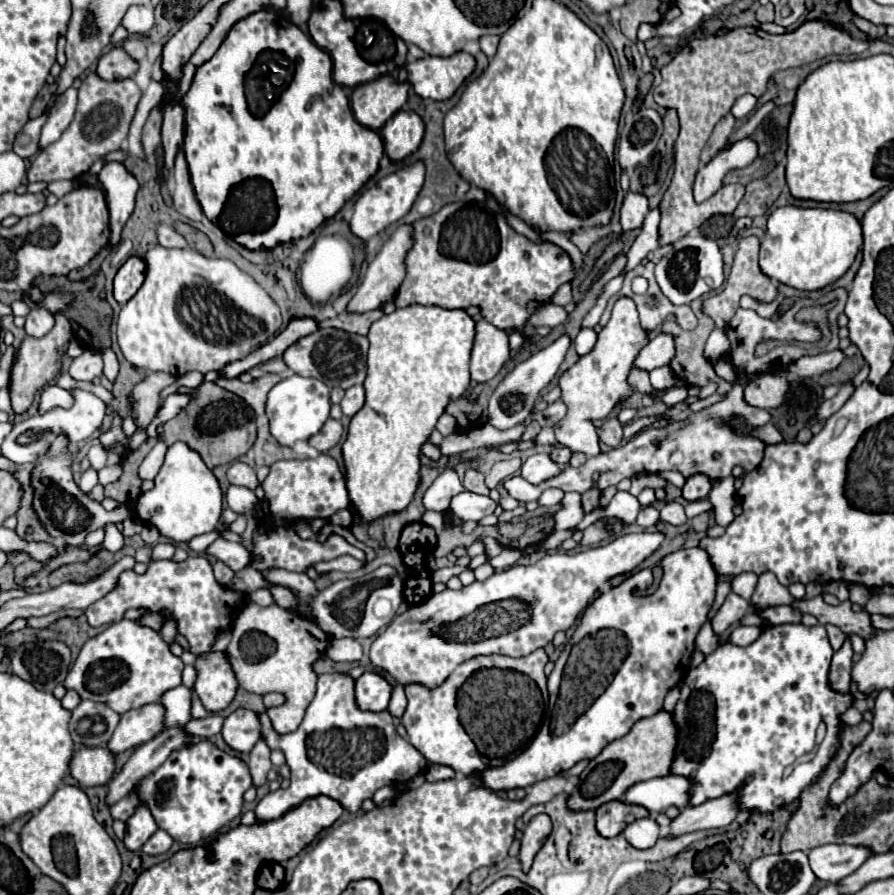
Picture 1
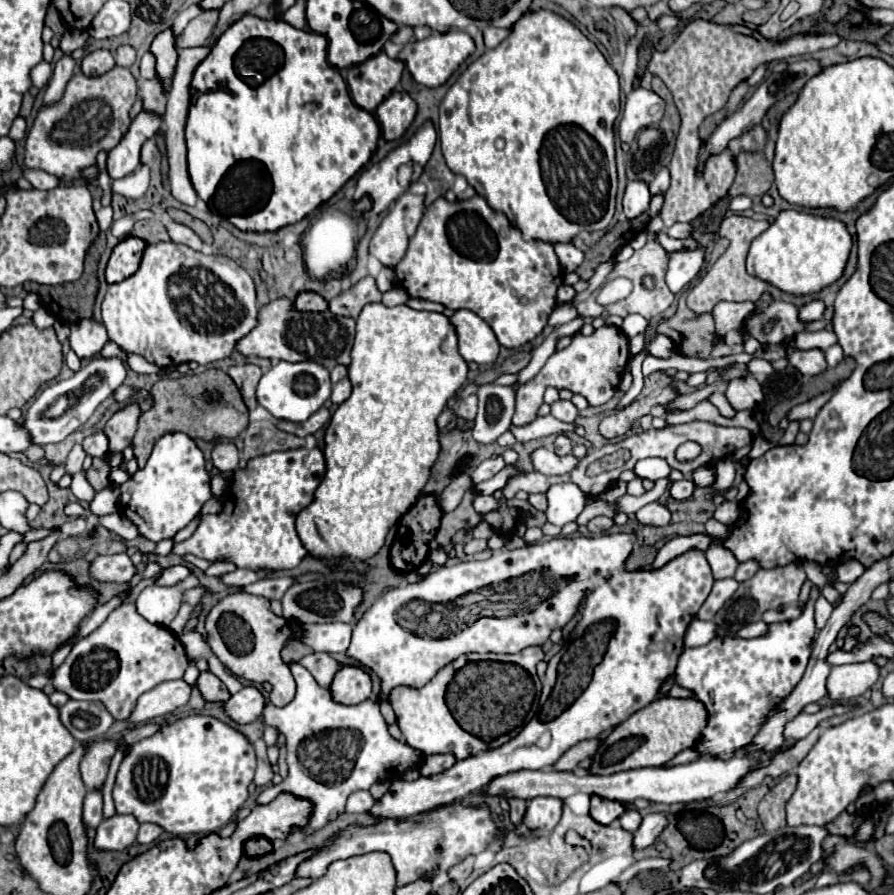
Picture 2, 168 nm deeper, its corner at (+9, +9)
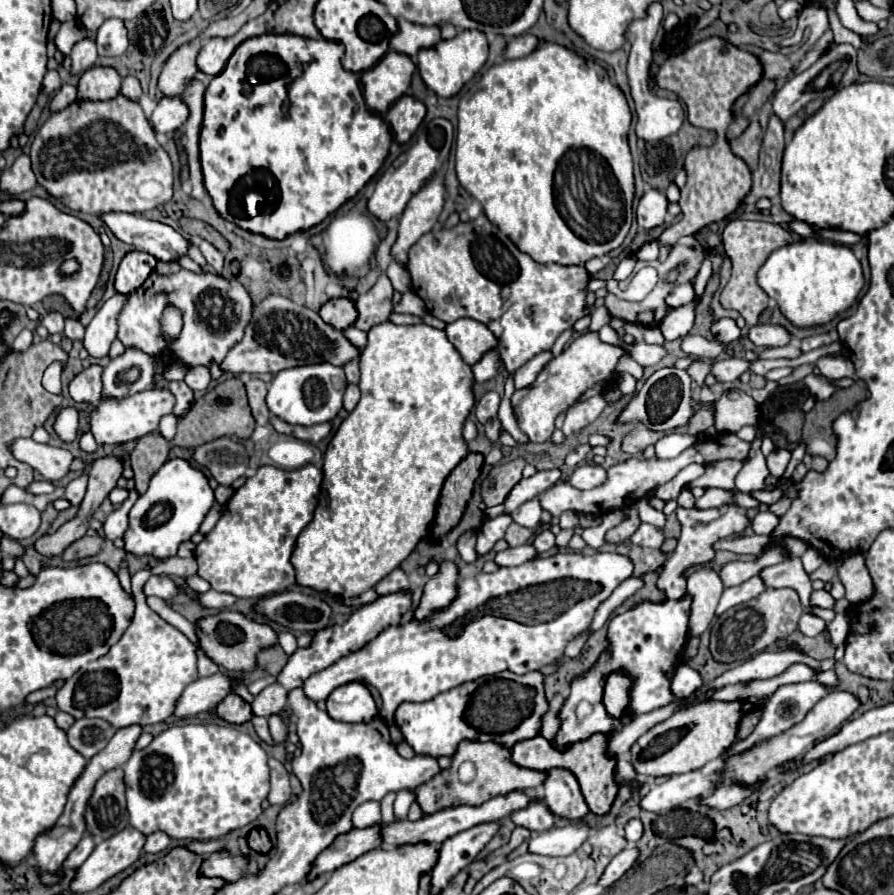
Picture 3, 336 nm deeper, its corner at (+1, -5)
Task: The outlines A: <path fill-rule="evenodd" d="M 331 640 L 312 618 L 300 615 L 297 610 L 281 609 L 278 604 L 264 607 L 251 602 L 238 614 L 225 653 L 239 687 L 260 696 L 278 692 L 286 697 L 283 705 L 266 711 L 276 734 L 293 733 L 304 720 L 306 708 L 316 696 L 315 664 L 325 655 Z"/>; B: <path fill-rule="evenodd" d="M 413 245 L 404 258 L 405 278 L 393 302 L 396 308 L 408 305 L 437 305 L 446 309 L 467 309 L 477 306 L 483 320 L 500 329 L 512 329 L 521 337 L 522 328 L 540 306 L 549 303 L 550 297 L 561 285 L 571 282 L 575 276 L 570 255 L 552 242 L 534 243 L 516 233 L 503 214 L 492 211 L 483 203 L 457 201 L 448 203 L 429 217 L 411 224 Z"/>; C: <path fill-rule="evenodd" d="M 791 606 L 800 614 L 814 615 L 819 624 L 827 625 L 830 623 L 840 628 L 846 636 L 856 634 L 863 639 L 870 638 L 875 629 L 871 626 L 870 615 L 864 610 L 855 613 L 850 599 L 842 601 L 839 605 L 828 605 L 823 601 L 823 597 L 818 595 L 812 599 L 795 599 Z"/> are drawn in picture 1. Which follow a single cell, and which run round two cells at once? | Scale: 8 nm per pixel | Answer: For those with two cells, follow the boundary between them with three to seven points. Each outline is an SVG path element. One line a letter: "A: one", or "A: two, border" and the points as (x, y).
A: one
B: one
C: one

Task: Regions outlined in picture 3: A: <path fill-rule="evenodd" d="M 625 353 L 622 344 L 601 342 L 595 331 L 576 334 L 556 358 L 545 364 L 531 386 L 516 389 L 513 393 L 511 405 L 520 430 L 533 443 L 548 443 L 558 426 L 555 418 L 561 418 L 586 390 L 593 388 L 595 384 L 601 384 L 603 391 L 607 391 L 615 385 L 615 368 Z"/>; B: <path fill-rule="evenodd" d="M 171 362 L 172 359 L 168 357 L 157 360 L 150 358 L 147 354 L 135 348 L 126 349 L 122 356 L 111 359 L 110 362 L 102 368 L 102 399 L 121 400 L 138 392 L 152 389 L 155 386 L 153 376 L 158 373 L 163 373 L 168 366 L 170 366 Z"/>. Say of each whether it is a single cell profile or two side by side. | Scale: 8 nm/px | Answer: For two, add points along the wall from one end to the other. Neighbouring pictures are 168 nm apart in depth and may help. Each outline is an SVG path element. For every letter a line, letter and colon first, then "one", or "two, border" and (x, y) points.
A: one
B: one

